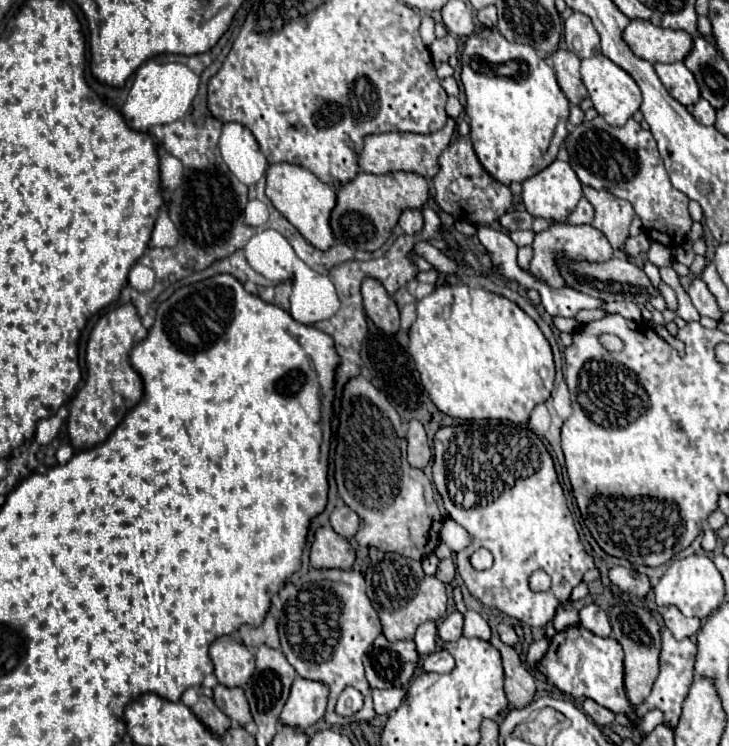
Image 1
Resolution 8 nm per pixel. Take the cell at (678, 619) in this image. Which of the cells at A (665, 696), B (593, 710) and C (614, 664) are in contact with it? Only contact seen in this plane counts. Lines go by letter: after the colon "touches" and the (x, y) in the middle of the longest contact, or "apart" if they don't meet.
A: touches (675, 637)
B: apart
C: apart

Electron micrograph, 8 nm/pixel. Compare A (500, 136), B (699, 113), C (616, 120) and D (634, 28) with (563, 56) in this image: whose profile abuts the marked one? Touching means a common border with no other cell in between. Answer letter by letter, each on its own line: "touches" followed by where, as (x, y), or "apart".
A: touches (557, 83)
B: apart
C: touches (583, 81)
D: apart

